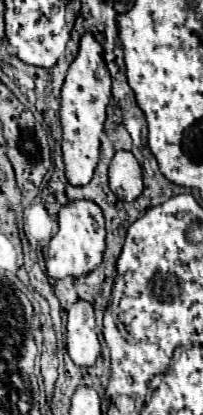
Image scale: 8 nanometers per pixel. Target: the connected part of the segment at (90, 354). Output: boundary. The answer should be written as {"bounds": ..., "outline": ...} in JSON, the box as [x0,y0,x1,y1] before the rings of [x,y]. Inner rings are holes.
{"bounds":[67,301,101,367],"outline":[[[77,301],[69,309],[67,321],[67,351],[77,367],[91,367],[101,353],[101,345],[95,333],[93,305]]]}

